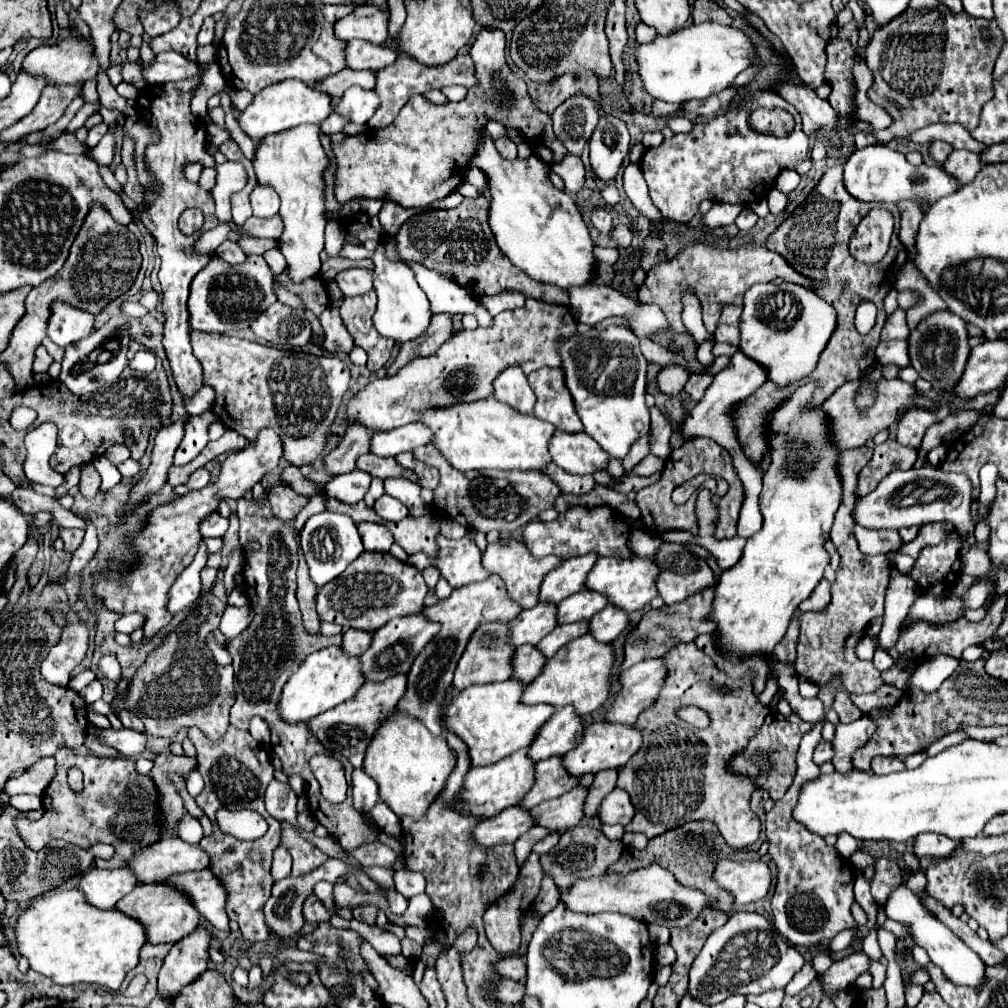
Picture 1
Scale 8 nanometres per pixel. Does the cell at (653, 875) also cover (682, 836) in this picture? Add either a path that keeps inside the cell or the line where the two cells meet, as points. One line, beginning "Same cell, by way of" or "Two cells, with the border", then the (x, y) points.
Two cells, with the border (614, 873), (630, 875), (639, 869), (648, 867), (651, 863), (658, 863), (663, 869), (670, 871), (679, 883), (693, 889)

